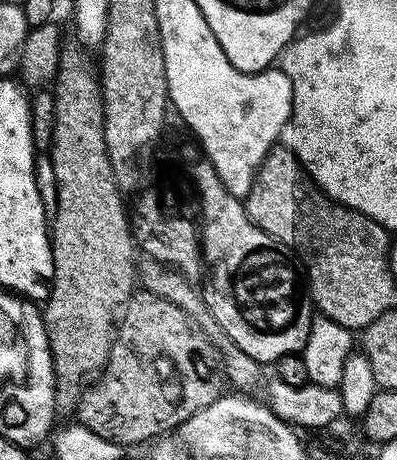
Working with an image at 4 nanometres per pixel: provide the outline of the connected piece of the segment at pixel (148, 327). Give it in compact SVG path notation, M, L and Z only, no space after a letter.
M136 292L122 307L122 321L115 331L109 360L98 384L93 384L80 397L74 414L78 422L90 432L119 444L126 442L151 443L167 430L175 431L196 412L212 405L222 395L226 378L222 373L221 357L213 339L188 323L184 310L147 292Z

